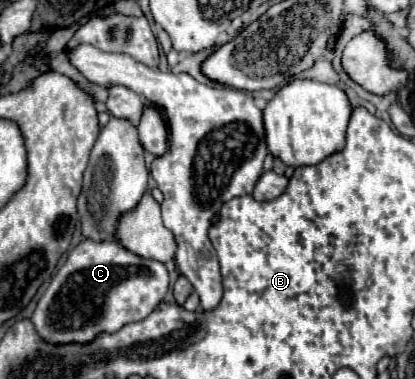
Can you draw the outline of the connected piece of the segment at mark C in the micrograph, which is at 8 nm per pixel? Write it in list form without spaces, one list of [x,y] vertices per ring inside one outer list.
[[[84,239],[70,251],[66,263],[52,277],[48,289],[44,291],[44,295],[36,305],[32,323],[36,325],[36,331],[50,343],[88,343],[98,333],[104,331],[114,333],[126,323],[146,319],[164,299],[166,291],[168,291],[168,271],[164,263],[132,255],[128,249],[120,247],[120,243],[110,241],[94,243],[90,239]]]

